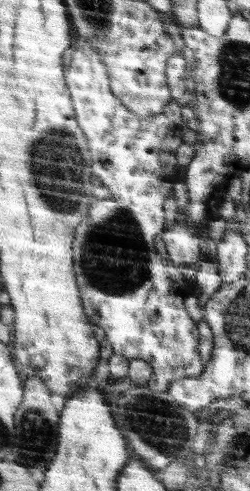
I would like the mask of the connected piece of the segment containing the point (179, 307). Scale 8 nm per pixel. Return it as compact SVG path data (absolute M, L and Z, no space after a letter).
M90 42L78 46L66 74L68 88L72 88L72 96L76 96L75 112L80 112L84 135L92 140L92 164L96 164L92 170L112 192L112 202L94 202L94 206L90 206L88 222L82 222L74 232L76 238L72 244L73 263L78 276L82 306L91 323L104 329L105 339L112 345L115 354L127 359L142 359L150 364L153 379L145 386L152 392L163 393L176 380L200 376L208 366L208 360L204 360L204 332L200 332L200 320L193 320L184 307L184 298L192 294L192 280L189 278L187 282L188 278L182 277L182 272L170 259L160 256L154 243L156 237L166 230L166 218L162 210L166 197L175 182L184 180L177 160L180 160L180 148L184 148L184 128L188 128L188 124L184 124L184 106L190 100L192 92L184 82L184 78L190 80L190 74L184 76L184 72L193 67L194 63L188 54L168 58L167 84L168 88L172 88L172 99L168 99L164 112L148 117L136 115L136 112L132 112L112 94L106 64Z

